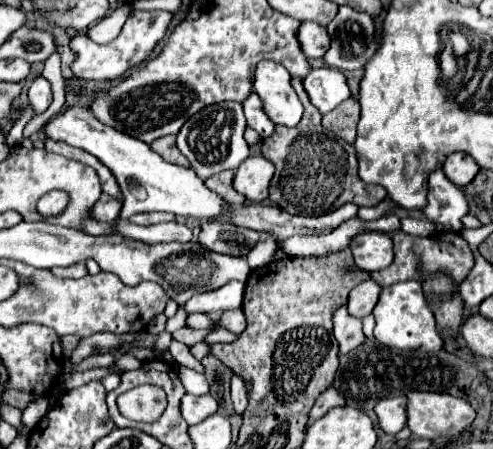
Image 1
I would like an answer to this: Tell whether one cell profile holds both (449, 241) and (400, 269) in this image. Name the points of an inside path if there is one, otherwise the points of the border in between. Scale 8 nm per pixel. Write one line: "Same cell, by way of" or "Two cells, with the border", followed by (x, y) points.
Same cell, by way of (417, 256)

